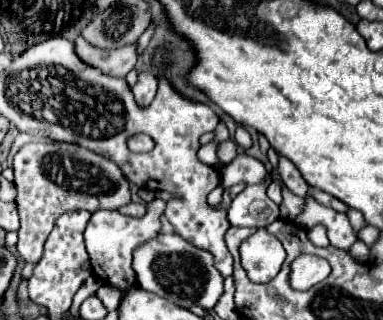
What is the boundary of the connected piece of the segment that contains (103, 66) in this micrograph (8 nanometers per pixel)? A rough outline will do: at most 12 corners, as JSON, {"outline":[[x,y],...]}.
{"outline":[[81,36],[75,54],[103,74],[125,78],[137,62],[135,46],[95,50]]}

